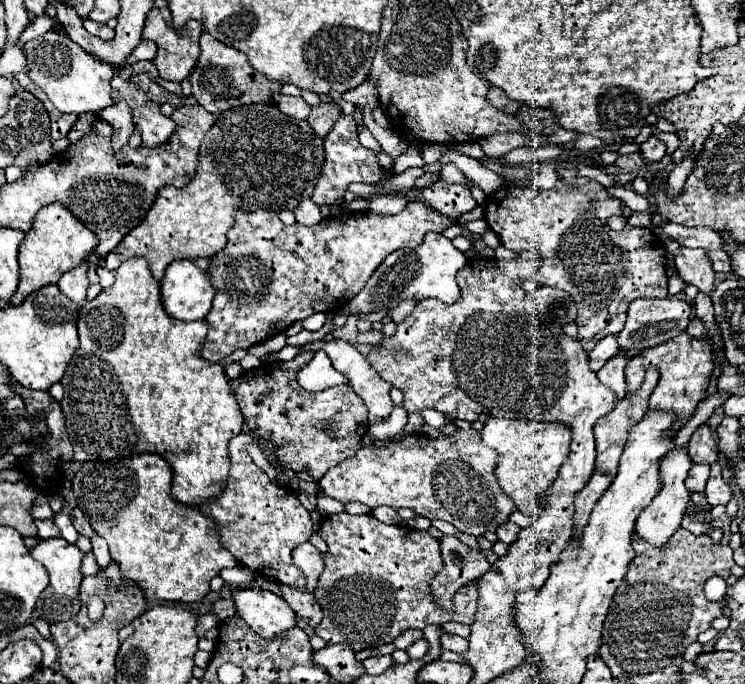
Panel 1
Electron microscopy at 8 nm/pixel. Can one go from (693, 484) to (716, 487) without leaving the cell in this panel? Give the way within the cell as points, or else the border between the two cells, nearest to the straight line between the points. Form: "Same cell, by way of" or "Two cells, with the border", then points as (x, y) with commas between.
Two cells, with the border (704, 492), (707, 481), (710, 477), (710, 465)

